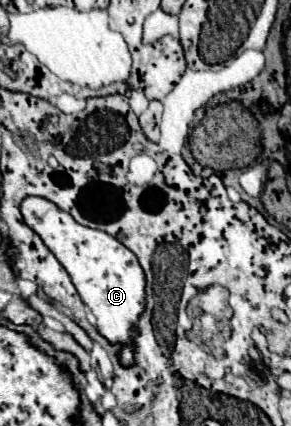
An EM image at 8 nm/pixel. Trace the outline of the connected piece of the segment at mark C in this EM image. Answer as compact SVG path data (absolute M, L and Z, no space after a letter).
M35 198L35 202L23 204L21 212L25 224L41 236L45 246L59 258L71 276L81 300L93 310L99 332L109 342L125 344L121 350L121 362L131 364L133 348L127 344L135 338L133 326L145 308L145 274L137 256L107 232L81 226L71 214L63 212L45 198Z

